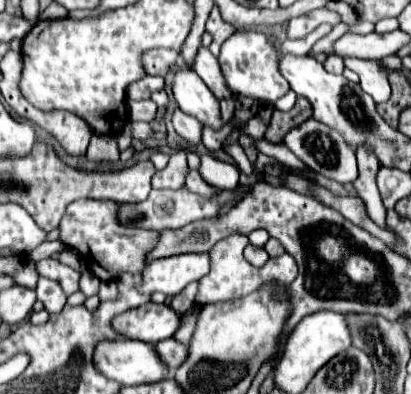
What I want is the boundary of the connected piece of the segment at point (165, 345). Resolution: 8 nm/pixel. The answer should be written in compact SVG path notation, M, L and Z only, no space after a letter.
M163 339L155 345L155 351L159 351L159 355L163 355L165 363L171 363L171 375L173 371L183 365L183 361L187 359L187 345L179 343L177 339Z

